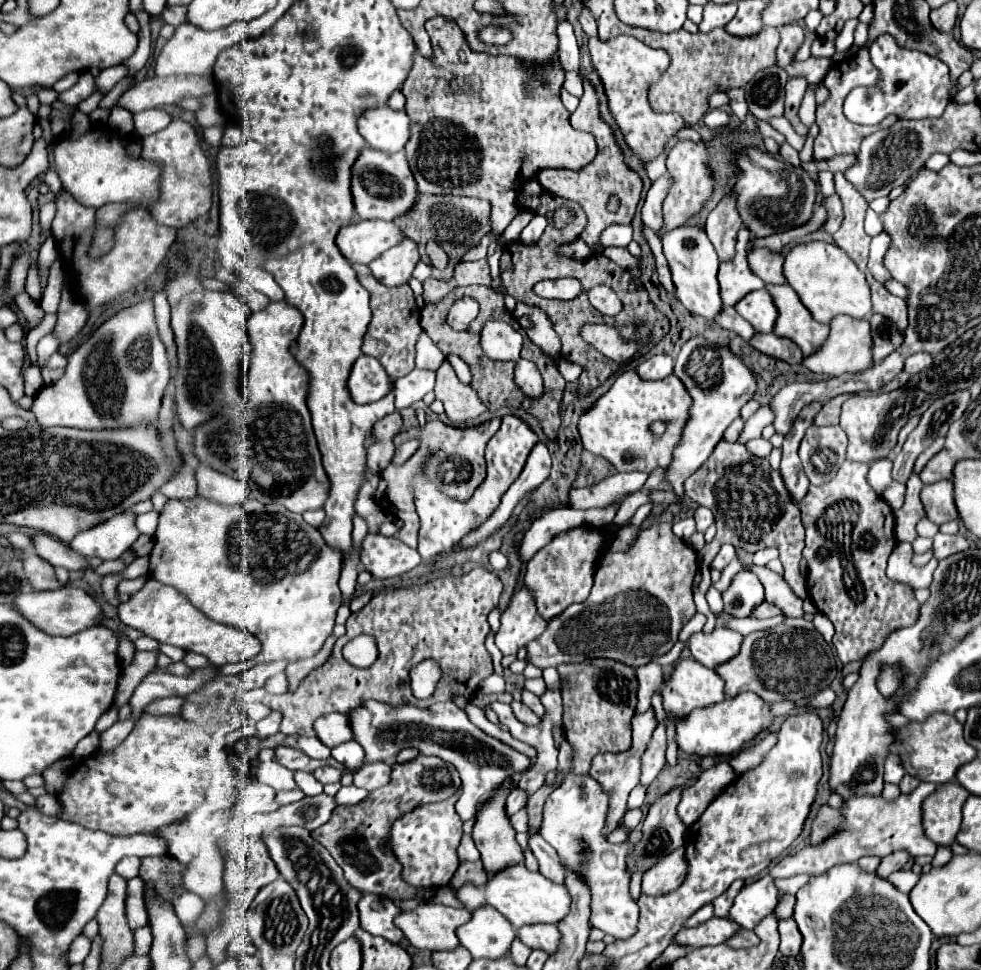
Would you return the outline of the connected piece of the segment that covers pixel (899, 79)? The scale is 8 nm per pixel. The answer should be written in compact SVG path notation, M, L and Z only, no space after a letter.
M890 35L878 37L870 45L870 57L874 67L880 71L880 79L872 87L856 87L848 93L844 101L844 113L850 121L860 125L878 125L890 113L894 113L898 119L942 117L954 87L946 63L922 51L902 49Z

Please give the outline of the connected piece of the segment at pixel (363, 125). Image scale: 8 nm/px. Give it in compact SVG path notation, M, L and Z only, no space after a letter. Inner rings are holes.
M376 107L376 109L366 109L362 115L360 115L360 119L358 119L358 133L366 139L366 143L372 147L372 149L378 149L378 151L386 151L384 153L396 153L396 151L399 151L397 153L400 153L400 149L404 149L404 155L405 155L405 148L404 145L406 145L406 141L408 141L408 117L406 117L406 113L404 111L394 111L394 109L390 109L390 107Z

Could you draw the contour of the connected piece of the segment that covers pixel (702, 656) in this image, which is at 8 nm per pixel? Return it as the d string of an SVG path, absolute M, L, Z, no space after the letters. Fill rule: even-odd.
M716 627L710 633L704 631L692 633L692 637L688 639L688 649L692 657L704 667L716 667L734 657L740 649L740 643L742 643L740 633Z

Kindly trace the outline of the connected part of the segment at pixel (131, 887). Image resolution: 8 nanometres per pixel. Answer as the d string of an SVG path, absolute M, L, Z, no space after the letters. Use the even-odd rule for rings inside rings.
M130 879L128 881L128 899L126 899L126 917L128 925L132 931L148 925L148 913L144 907L144 897L142 897L142 879Z

